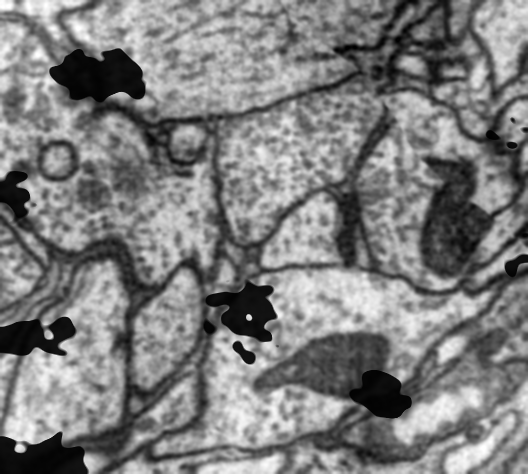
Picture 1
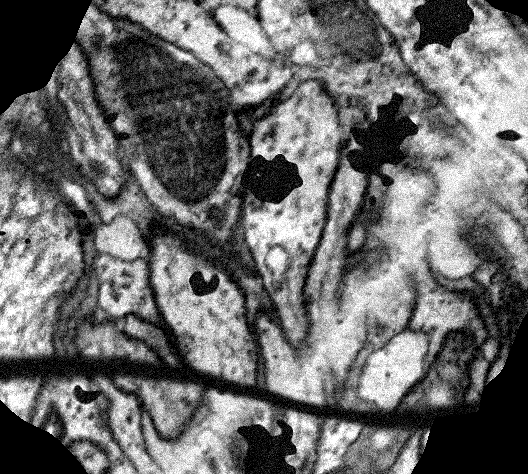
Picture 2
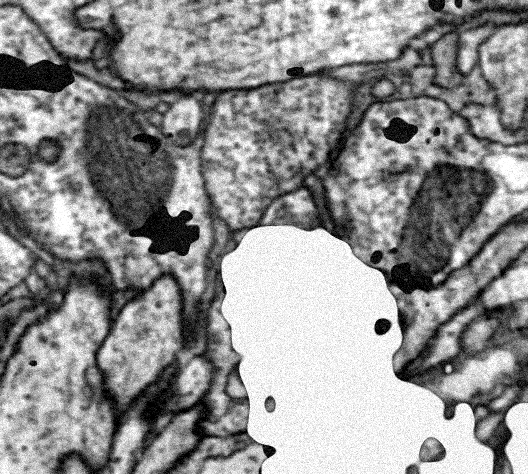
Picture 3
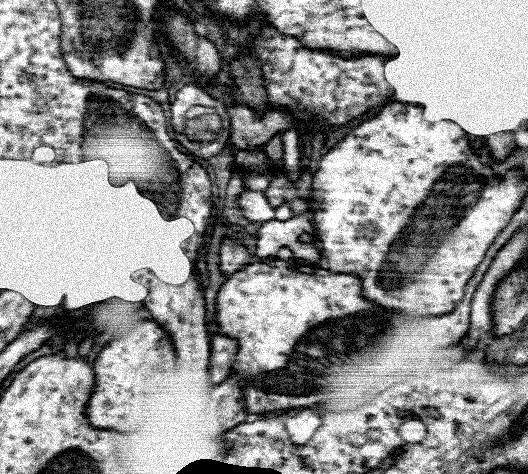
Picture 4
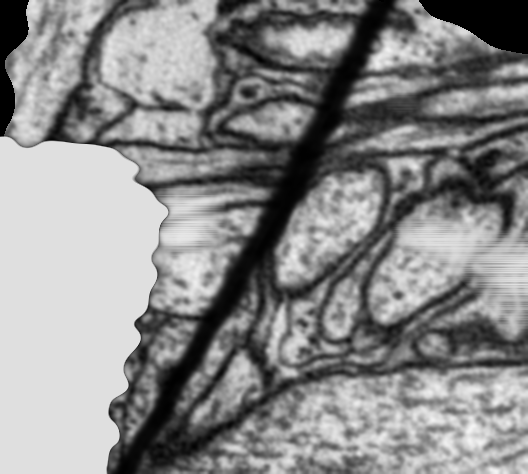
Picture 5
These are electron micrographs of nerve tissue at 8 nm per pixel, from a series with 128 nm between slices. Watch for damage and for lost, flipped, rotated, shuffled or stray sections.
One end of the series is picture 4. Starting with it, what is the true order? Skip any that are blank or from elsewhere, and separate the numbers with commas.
4, 3, 1, 5, 2

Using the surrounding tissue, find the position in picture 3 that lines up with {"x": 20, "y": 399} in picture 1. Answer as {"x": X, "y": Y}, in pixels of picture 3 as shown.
{"x": 7, "y": 388}

